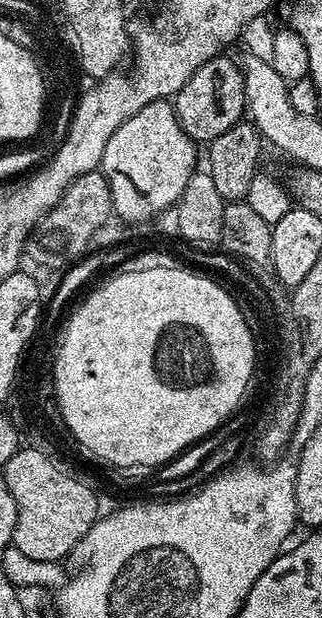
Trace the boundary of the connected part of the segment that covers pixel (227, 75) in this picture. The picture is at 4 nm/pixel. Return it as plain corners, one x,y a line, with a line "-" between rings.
226,56
211,58
185,80
185,84
173,96
175,114
183,131
196,144
210,144
221,132
229,132
244,117
247,97
243,87
243,70

